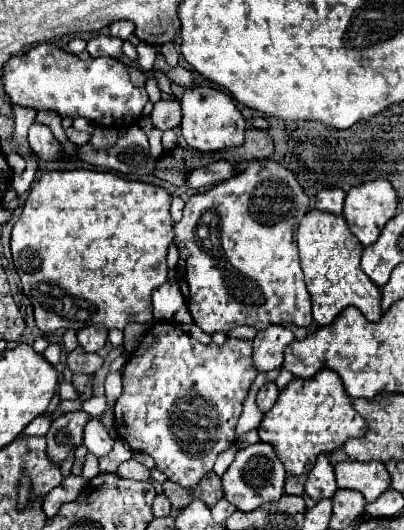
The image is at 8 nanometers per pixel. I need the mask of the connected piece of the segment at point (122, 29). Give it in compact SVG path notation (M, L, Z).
M119 20L119 22L113 22L113 24L109 26L109 30L111 30L111 36L121 38L121 40L127 40L127 38L133 34L133 22L129 22L129 20Z

